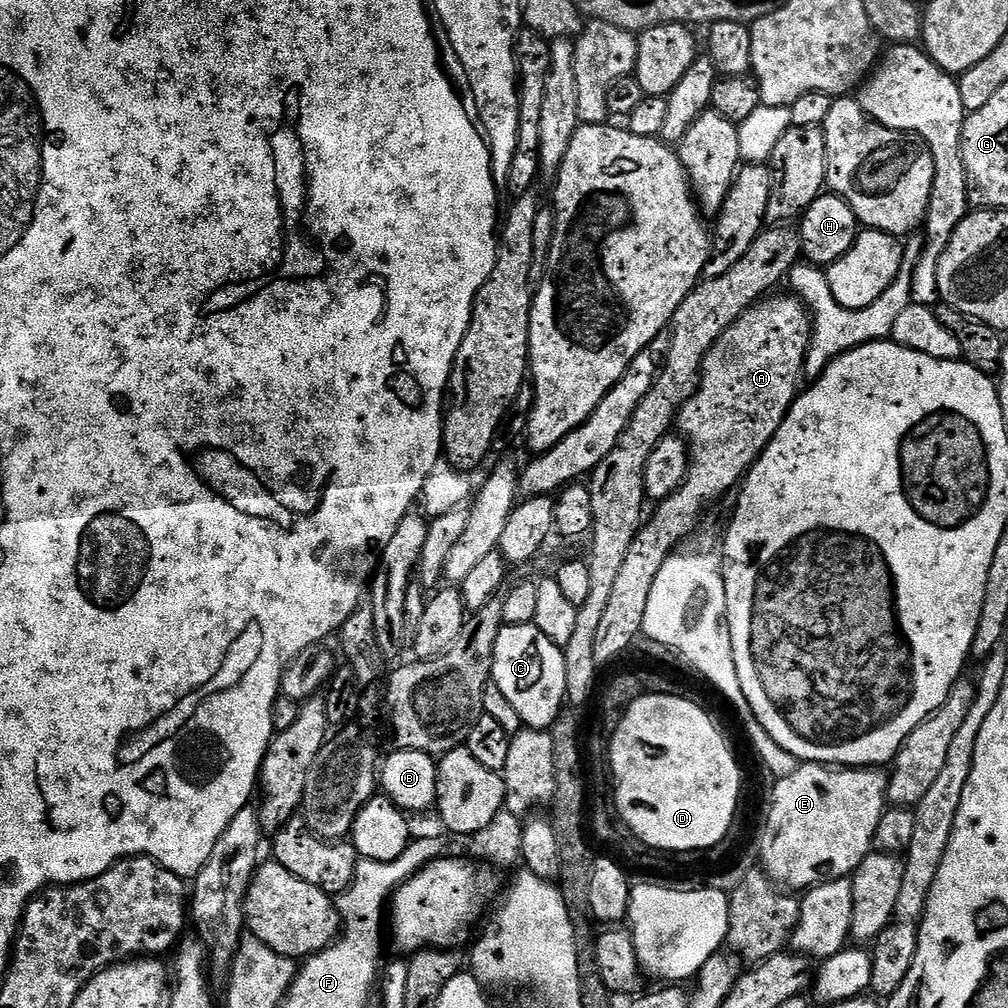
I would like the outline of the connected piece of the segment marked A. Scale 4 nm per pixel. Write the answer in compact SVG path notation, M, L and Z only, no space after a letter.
M780 294L769 295L753 304L724 331L722 338L718 338L716 345L706 354L700 374L700 387L680 407L678 432L690 449L688 477L673 496L667 496L655 505L656 513L647 517L634 542L630 542L630 550L626 550L626 558L618 570L610 602L606 605L606 614L598 626L598 634L594 637L594 662L598 666L618 659L635 642L636 635L639 637L643 633L646 602L650 602L650 586L654 586L654 578L658 578L662 562L666 562L683 545L680 543L695 530L696 523L700 520L700 508L714 503L732 487L735 489L748 475L748 469L764 453L765 446L774 438L778 426L782 426L786 414L801 391L800 380L805 379L806 354L812 344L812 314L799 296L776 295Z

